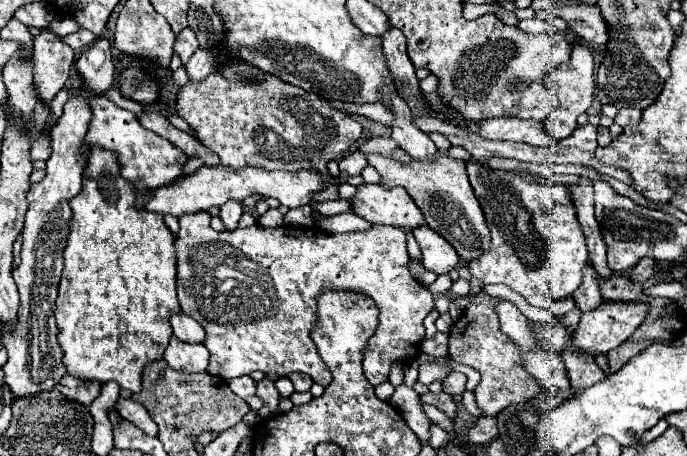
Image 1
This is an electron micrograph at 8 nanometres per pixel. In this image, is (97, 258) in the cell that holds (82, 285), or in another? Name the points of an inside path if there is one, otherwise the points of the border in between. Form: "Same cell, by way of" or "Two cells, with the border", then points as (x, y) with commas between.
Same cell, by way of (78, 284)

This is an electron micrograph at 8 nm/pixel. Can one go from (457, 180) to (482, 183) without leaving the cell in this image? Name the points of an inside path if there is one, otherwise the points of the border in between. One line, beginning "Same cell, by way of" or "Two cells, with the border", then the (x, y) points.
Two cells, with the border (466, 161), (469, 182), (483, 209), (483, 214), (490, 230), (490, 248), (486, 249), (486, 252), (480, 253), (478, 258), (467, 262)

